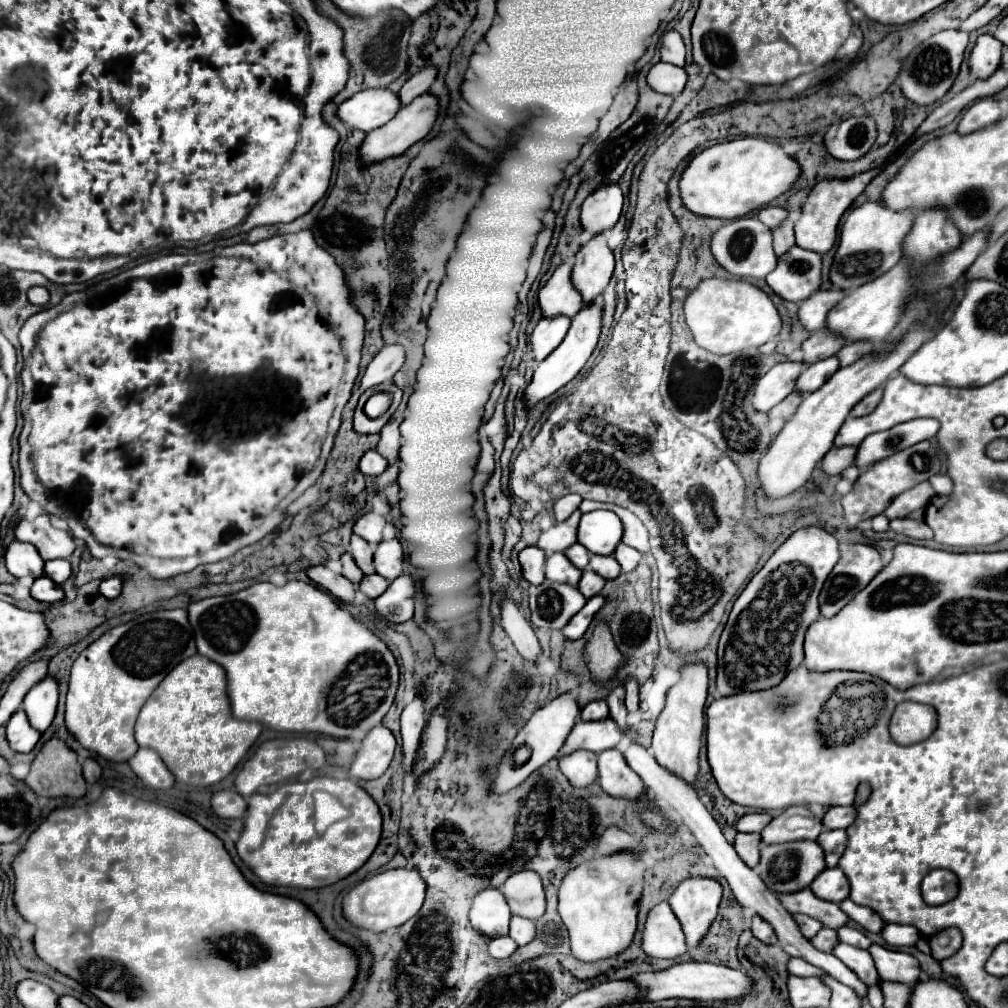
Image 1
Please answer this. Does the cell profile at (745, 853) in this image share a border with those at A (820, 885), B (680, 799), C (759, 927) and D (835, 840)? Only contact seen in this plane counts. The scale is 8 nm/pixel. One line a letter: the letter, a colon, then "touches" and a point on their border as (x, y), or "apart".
A: apart
B: touches (741, 858)
C: apart
D: apart

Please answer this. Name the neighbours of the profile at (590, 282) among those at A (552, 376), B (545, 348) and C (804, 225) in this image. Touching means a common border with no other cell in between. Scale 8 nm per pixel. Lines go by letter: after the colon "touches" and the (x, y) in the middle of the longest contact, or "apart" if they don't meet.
A: touches (591, 303)
B: apart
C: apart

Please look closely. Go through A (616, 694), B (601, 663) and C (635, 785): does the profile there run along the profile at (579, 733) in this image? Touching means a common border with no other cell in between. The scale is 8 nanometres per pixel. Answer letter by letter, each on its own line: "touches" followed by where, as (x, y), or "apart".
A: touches (616, 722)
B: apart
C: touches (606, 748)

